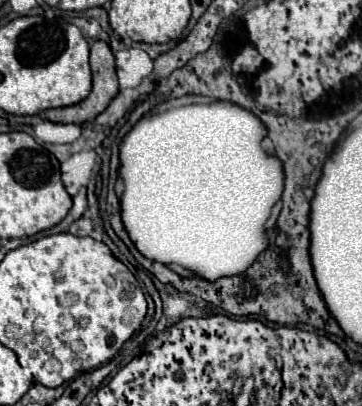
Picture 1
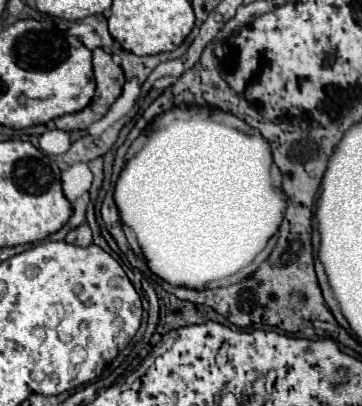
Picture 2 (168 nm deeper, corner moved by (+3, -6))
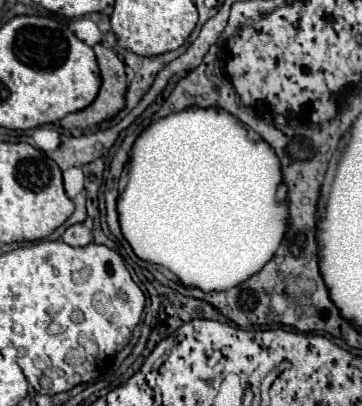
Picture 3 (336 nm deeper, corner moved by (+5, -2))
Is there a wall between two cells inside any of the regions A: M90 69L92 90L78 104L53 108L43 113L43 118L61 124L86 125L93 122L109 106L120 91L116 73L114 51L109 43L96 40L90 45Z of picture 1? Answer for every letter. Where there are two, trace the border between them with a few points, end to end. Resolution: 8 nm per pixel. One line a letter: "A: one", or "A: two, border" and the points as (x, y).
A: one

